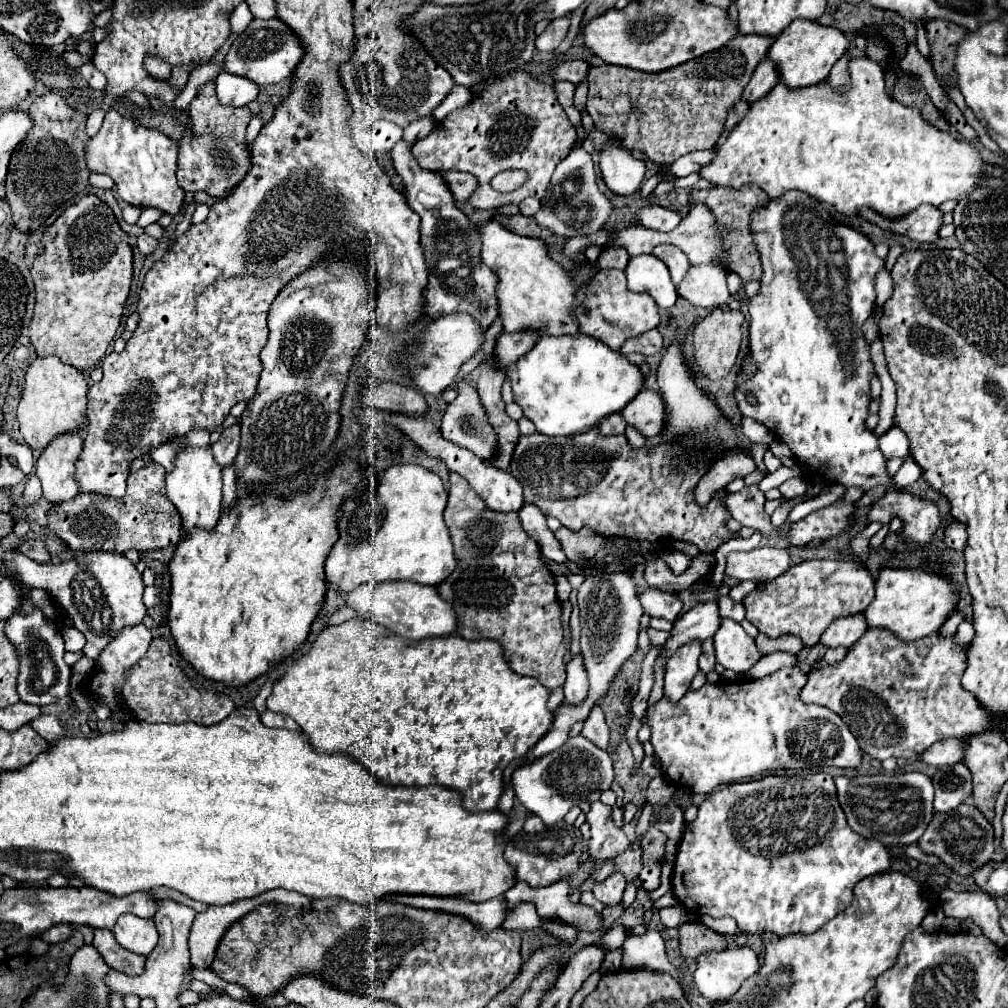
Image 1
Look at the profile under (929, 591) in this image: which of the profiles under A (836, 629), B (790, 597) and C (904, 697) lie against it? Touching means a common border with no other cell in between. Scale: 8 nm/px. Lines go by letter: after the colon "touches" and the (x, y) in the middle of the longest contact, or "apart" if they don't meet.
A: touches (865, 620)
B: touches (873, 595)
C: touches (890, 635)

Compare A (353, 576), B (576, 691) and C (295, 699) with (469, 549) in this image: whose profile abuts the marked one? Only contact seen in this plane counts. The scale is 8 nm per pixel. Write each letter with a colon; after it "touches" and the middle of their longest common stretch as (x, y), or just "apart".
A: touches (449, 537)
B: touches (565, 675)
C: touches (505, 657)

